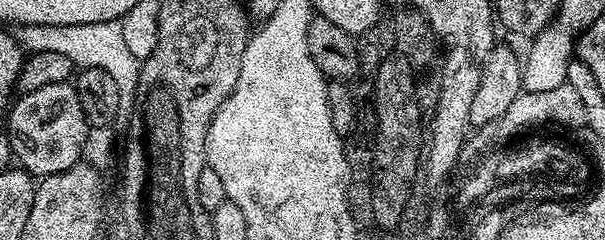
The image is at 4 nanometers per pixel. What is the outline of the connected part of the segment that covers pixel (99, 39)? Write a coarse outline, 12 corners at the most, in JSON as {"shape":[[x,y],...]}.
{"shape":[[119,21],[27,24],[27,53],[64,54],[75,69],[112,74],[119,117],[133,112],[140,60]]}

